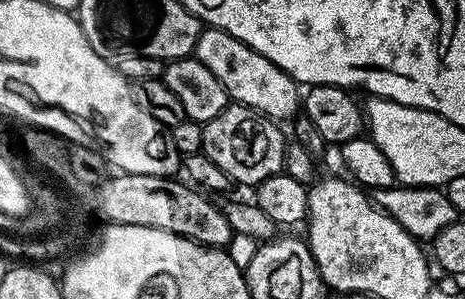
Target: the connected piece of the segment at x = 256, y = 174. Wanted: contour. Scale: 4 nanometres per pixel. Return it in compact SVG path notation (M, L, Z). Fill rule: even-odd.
M230 102L219 117L202 126L201 151L208 159L215 161L215 165L219 165L219 169L223 169L234 184L256 185L267 177L282 174L285 166L287 138L277 127L280 126L263 113L241 103Z

